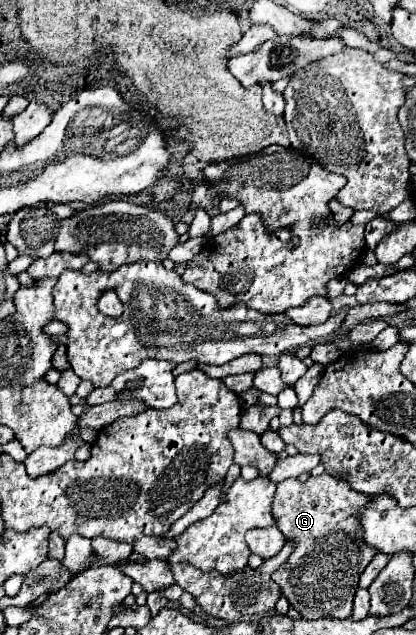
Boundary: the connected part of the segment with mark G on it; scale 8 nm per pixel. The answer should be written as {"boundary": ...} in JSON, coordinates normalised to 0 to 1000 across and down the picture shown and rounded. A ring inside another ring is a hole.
{"boundary":[[[786,745],[743,751],[728,761],[719,754],[666,761],[651,808],[661,827],[709,855],[709,865],[685,890],[656,902],[656,915],[675,924],[675,934],[700,956],[733,975],[834,975],[844,969],[863,906],[906,871],[906,865],[873,849],[863,817],[868,802],[887,792],[887,780],[844,770],[834,757],[805,754]]]}

